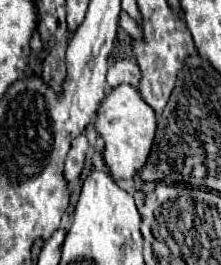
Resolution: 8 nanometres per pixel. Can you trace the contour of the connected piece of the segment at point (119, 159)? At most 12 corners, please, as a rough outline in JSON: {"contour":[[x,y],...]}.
{"contour":[[133,86],[101,100],[95,130],[115,178],[149,156],[157,122]]}

